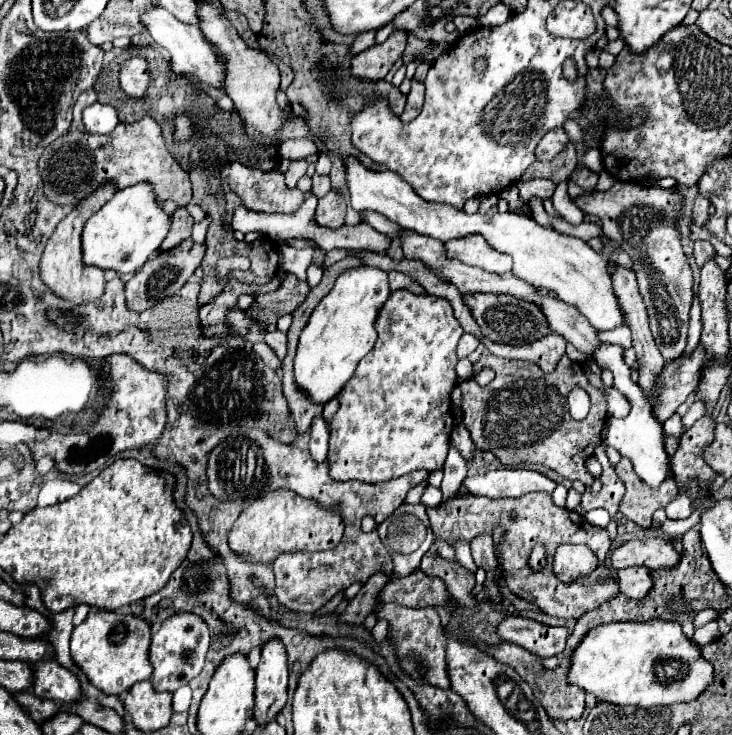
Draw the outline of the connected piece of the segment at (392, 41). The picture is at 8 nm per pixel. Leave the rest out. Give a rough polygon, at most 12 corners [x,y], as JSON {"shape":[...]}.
{"shape":[[394,30],[382,44],[352,58],[352,74],[380,80],[402,56],[408,34]]}

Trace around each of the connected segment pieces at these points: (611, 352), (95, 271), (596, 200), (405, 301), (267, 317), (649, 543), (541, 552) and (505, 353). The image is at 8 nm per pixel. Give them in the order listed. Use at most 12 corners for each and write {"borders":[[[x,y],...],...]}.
{"borders":[[[622,346],[594,354],[614,374],[630,414],[608,420],[604,440],[658,488],[670,470],[664,424],[622,362]],[[106,182],[56,226],[40,276],[60,298],[90,302],[104,270],[82,264],[80,232],[116,194]],[[678,188],[574,198],[632,258],[666,362],[686,348],[692,268]],[[394,290],[340,392],[330,476],[442,470],[462,326]],[[288,272],[274,292],[256,294],[248,314],[266,324],[304,302],[308,282]],[[630,540],[614,550],[612,568],[674,568],[672,540]],[[536,546],[530,556],[530,568],[542,570],[546,564],[546,551]],[[560,334],[526,346],[504,346],[484,340],[494,356],[530,360],[552,372],[566,344]]]}

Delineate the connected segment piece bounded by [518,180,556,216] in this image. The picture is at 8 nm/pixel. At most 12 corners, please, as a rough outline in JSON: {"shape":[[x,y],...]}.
{"shape":[[528,180],[520,186],[520,200],[532,216],[530,200],[554,194],[552,180]]}

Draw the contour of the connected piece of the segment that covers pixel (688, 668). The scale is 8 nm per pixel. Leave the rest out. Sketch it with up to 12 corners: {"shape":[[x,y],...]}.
{"shape":[[678,622],[592,628],[568,682],[616,706],[696,700],[710,660]]}

